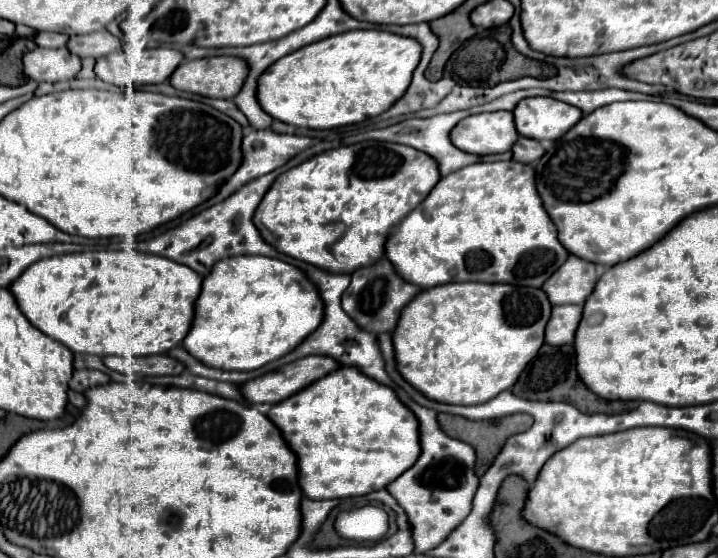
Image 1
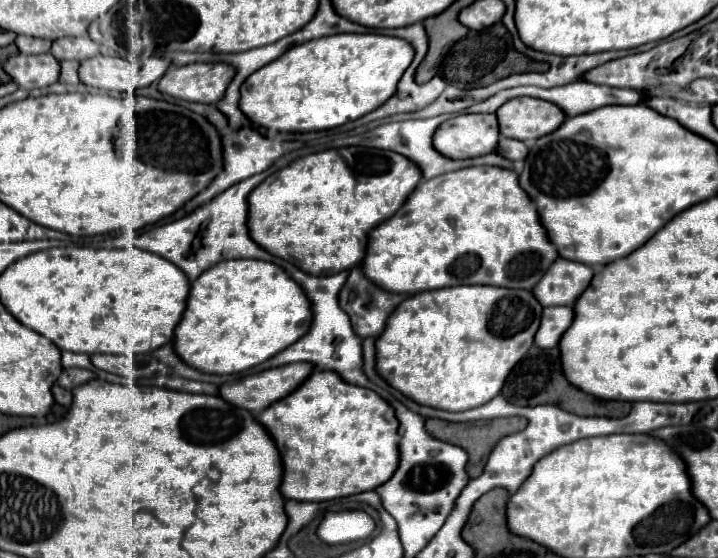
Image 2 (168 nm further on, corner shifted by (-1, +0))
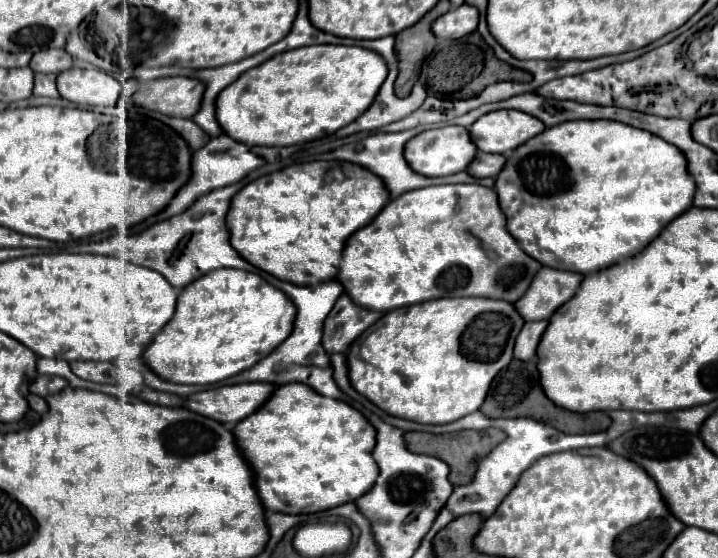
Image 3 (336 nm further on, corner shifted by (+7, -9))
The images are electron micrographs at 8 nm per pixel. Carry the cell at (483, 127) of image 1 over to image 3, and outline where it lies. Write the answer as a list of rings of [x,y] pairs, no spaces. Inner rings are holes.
[[[442,127],[442,129],[430,129],[416,137],[412,137],[404,147],[404,157],[408,165],[426,177],[444,177],[452,173],[460,173],[466,169],[466,165],[472,161],[476,147],[470,139],[470,133],[466,127]]]

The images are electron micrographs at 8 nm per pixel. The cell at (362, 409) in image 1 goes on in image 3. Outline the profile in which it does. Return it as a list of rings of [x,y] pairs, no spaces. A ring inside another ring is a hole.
[[[304,383],[276,387],[272,397],[252,417],[240,421],[232,433],[256,477],[254,487],[266,511],[324,511],[356,501],[378,477],[372,457],[376,429],[348,403],[320,397]]]

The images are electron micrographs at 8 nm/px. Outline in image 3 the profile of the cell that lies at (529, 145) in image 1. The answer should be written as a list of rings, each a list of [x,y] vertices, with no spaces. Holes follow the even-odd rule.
[[[478,151],[474,161],[466,167],[466,171],[476,177],[476,179],[484,179],[484,177],[496,177],[496,173],[500,173],[500,169],[504,167],[506,159],[504,155],[494,155],[494,153],[482,153]]]

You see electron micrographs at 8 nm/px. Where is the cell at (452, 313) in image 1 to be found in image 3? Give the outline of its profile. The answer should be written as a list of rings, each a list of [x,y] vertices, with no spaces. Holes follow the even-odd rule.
[[[462,297],[462,299],[434,299],[434,301],[424,301],[408,307],[400,307],[394,311],[388,311],[364,333],[364,337],[356,339],[350,345],[350,351],[346,355],[348,363],[348,377],[352,387],[370,399],[376,407],[380,407],[386,413],[392,413],[400,419],[416,421],[416,423],[426,423],[426,425],[442,425],[442,423],[452,423],[472,411],[478,411],[480,405],[484,403],[484,397],[490,389],[490,383],[494,375],[504,369],[512,361],[512,349],[514,349],[514,339],[518,331],[522,329],[524,319],[518,315],[512,303],[508,301],[498,301],[498,299],[482,299],[482,297]],[[482,313],[496,313],[502,317],[502,331],[510,331],[506,341],[502,339],[502,355],[498,355],[494,361],[486,359],[474,359],[470,355],[462,353],[462,333],[464,329]]]

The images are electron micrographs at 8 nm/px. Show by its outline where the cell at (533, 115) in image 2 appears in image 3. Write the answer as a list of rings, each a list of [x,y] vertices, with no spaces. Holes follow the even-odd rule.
[[[500,109],[486,113],[470,125],[472,143],[478,151],[484,153],[512,151],[542,131],[544,123],[516,109]]]

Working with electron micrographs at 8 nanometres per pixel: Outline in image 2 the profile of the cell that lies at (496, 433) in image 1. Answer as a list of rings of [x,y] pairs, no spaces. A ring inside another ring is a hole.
[[[430,418],[426,422],[426,430],[444,442],[458,444],[464,448],[470,456],[468,460],[468,474],[470,478],[476,478],[482,474],[484,464],[488,460],[488,454],[508,434],[520,432],[526,426],[526,418],[496,418],[490,422],[478,422],[478,424],[454,424],[438,418]]]

